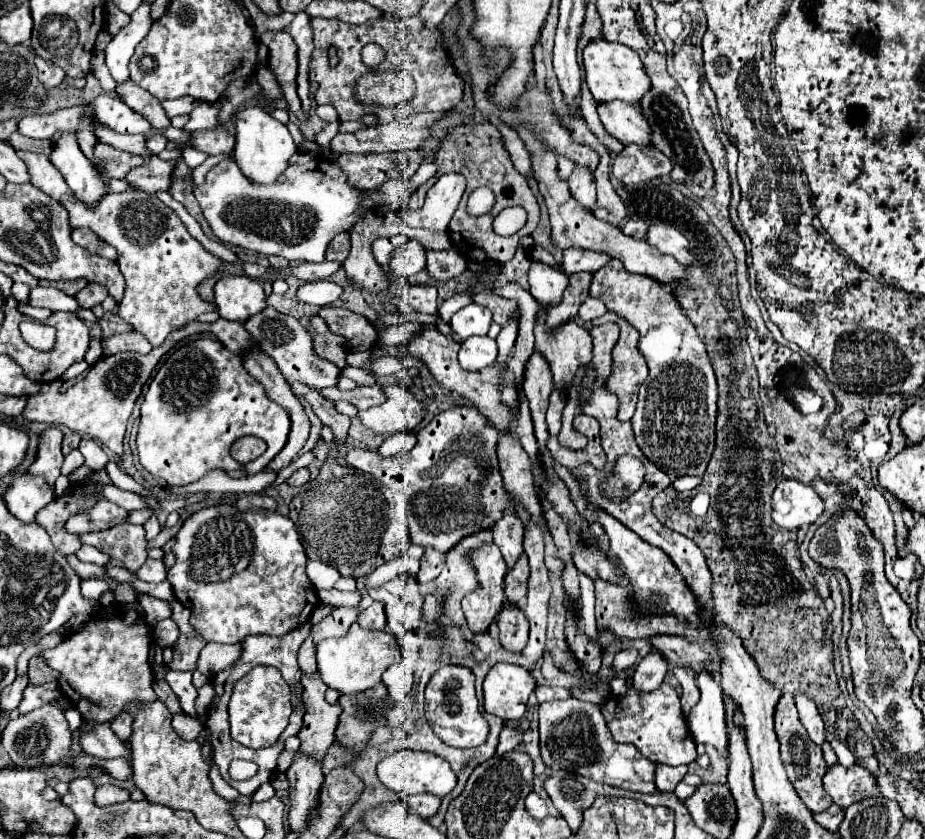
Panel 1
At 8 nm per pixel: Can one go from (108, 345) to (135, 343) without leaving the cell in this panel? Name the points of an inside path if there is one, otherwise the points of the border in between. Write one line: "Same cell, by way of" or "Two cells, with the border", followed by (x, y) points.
Same cell, by way of (128, 338)

